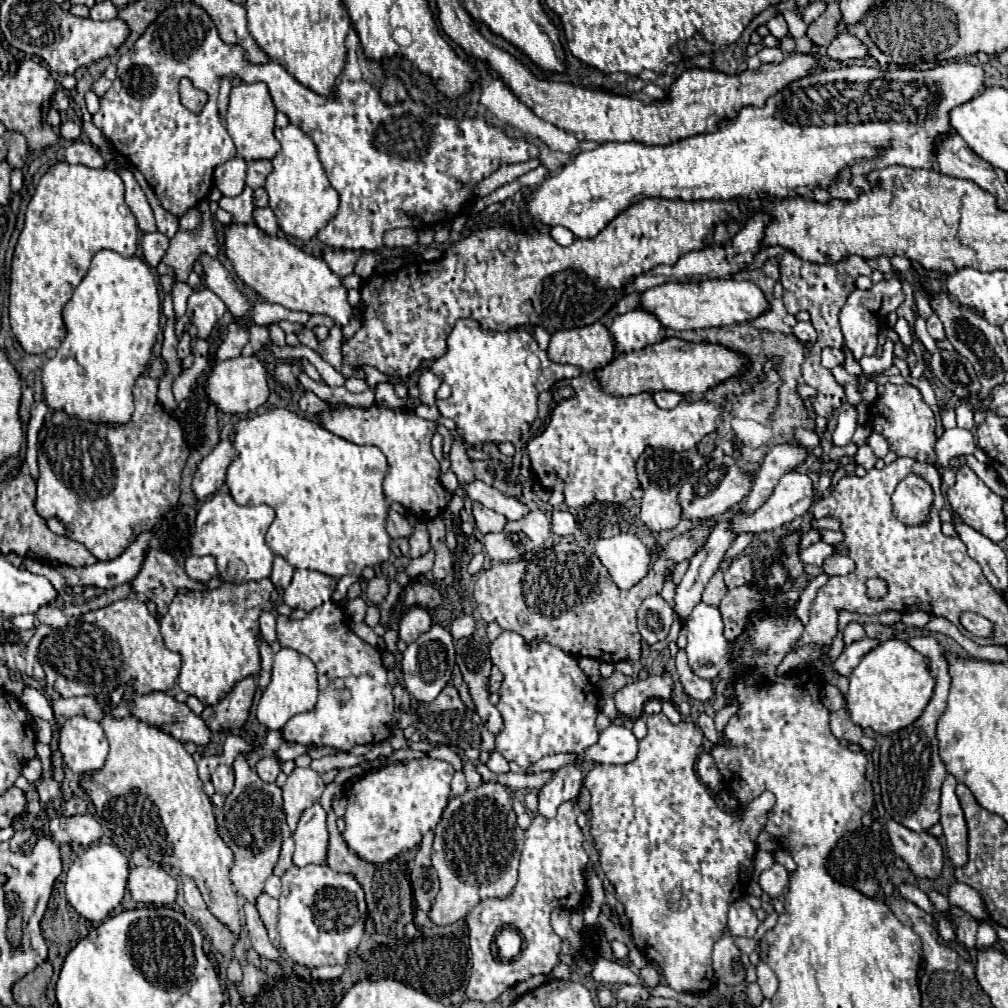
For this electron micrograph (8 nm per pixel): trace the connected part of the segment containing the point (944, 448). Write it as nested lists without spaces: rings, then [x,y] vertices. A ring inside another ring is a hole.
[[[952,428],[944,430],[942,438],[936,442],[936,466],[938,468],[948,468],[948,460],[954,456],[966,456],[972,454],[978,458],[978,462],[988,462],[988,456],[984,450],[976,446],[976,440],[970,430],[962,428]]]

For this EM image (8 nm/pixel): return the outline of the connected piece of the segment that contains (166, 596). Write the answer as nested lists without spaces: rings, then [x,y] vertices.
[[[154,548],[148,550],[138,578],[134,578],[130,584],[136,594],[144,594],[156,604],[160,616],[168,612],[168,604],[180,588],[204,590],[204,584],[188,578],[184,568],[170,554]]]

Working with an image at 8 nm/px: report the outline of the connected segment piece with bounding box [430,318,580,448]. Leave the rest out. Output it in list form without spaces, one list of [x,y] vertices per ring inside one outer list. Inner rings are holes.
[[[464,318],[458,320],[448,336],[448,352],[438,358],[430,368],[442,382],[446,382],[452,388],[452,394],[448,400],[438,400],[436,406],[444,418],[454,420],[458,436],[470,444],[470,446],[484,446],[484,444],[502,444],[512,442],[518,444],[524,438],[530,438],[530,426],[536,420],[536,400],[538,394],[548,390],[556,380],[562,378],[574,378],[580,374],[576,366],[562,366],[548,360],[546,352],[538,348],[534,336],[522,328],[510,330],[510,332],[492,332],[482,330],[476,320]]]

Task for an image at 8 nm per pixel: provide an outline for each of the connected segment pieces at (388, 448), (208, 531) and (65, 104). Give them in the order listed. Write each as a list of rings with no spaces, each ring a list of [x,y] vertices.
[[[334,406],[332,412],[324,412],[318,416],[320,418],[320,424],[330,430],[332,434],[348,440],[348,442],[354,442],[354,444],[372,444],[372,446],[378,446],[384,456],[388,458],[388,476],[384,478],[384,496],[392,502],[398,502],[402,504],[406,510],[422,516],[422,518],[436,518],[438,514],[442,514],[442,510],[446,508],[446,490],[444,486],[440,484],[440,464],[438,460],[434,458],[432,450],[430,450],[430,440],[436,432],[436,424],[430,422],[430,420],[424,420],[424,418],[418,418],[412,410],[408,408],[384,408],[384,406],[370,406],[366,410],[362,408],[350,408],[350,406]]]
[[[216,492],[198,510],[190,541],[191,552],[198,556],[200,554],[214,556],[218,572],[224,581],[242,584],[250,580],[268,578],[272,572],[274,552],[266,546],[264,536],[272,520],[274,520],[274,510],[270,506],[266,504],[238,506],[230,494]]]
[[[58,88],[58,90],[56,90],[56,96],[54,96],[54,102],[52,102],[52,108],[64,112],[64,110],[69,107],[69,102],[70,96],[68,95],[68,92],[62,90],[62,88]]]

